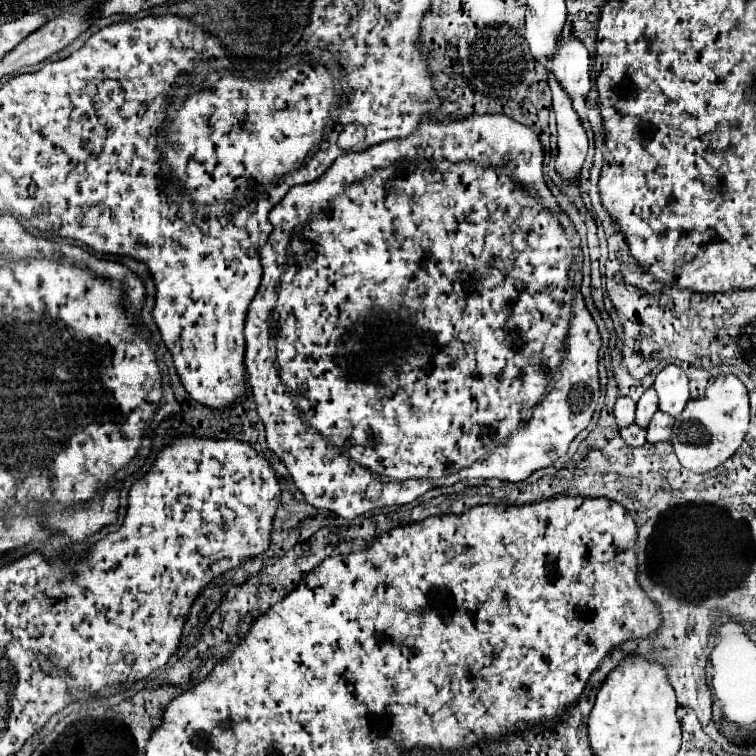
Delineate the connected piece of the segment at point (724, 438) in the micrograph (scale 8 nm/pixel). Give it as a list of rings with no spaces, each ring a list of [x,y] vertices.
[[[720,373],[716,383],[706,389],[706,395],[690,399],[686,409],[676,417],[670,441],[680,463],[694,473],[716,469],[742,445],[748,429],[748,413],[750,405],[746,385],[734,373]]]

